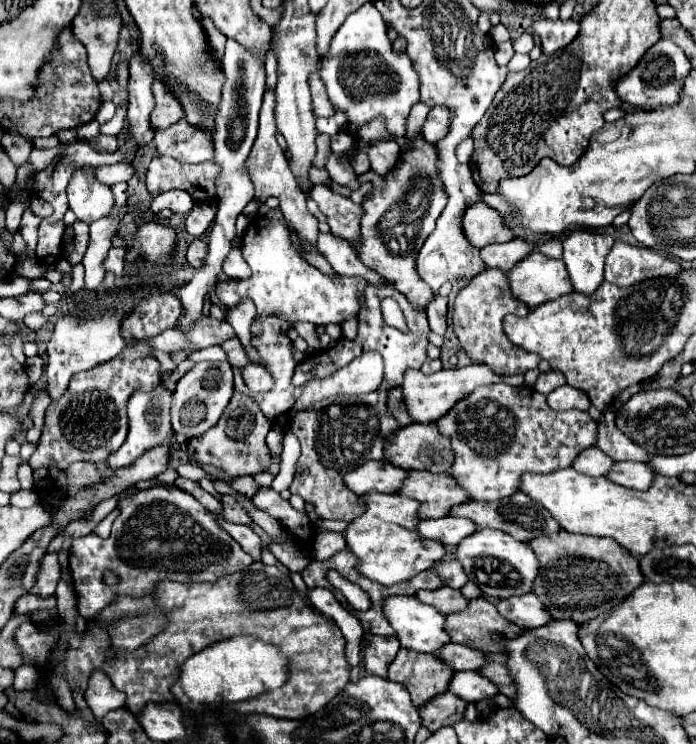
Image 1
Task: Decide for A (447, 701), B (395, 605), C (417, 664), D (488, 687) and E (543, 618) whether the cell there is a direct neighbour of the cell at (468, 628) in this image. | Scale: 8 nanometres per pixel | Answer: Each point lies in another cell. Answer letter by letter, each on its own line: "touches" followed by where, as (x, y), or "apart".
A: apart
B: touches (448, 629)
C: apart
D: apart
E: touches (507, 618)

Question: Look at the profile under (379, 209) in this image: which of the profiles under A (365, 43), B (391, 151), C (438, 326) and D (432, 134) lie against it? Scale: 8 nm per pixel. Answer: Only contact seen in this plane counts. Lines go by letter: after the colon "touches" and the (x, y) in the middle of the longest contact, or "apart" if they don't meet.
A: touches (408, 117)
B: touches (393, 169)
C: touches (430, 302)
D: touches (420, 129)

